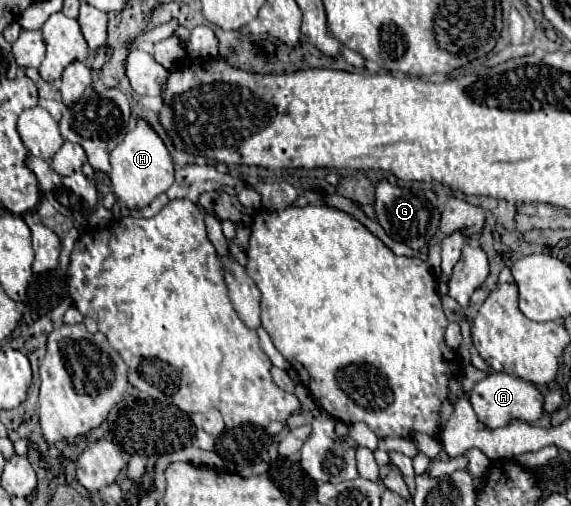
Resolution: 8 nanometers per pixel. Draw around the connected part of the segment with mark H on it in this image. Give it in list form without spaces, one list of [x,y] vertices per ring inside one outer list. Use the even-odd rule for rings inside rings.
[[[137,121],[137,125],[125,135],[123,143],[119,143],[111,153],[111,187],[117,197],[117,203],[127,209],[143,209],[157,195],[165,193],[169,185],[173,185],[173,161],[159,139],[159,135],[145,123]]]

